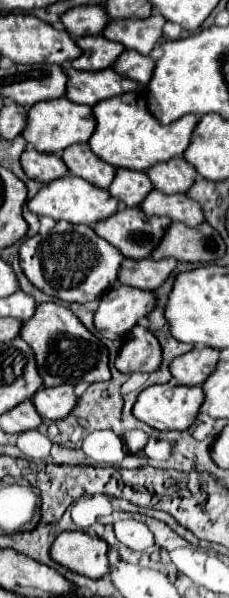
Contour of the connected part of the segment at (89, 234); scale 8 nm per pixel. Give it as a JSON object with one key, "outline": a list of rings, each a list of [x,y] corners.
{"outline":[[[61,220],[57,222],[55,230],[49,232],[45,242],[41,234],[25,238],[21,244],[19,260],[25,276],[33,286],[57,300],[83,304],[103,298],[115,286],[123,254],[115,246],[107,244],[107,240],[99,238],[91,226],[69,224]]]}

